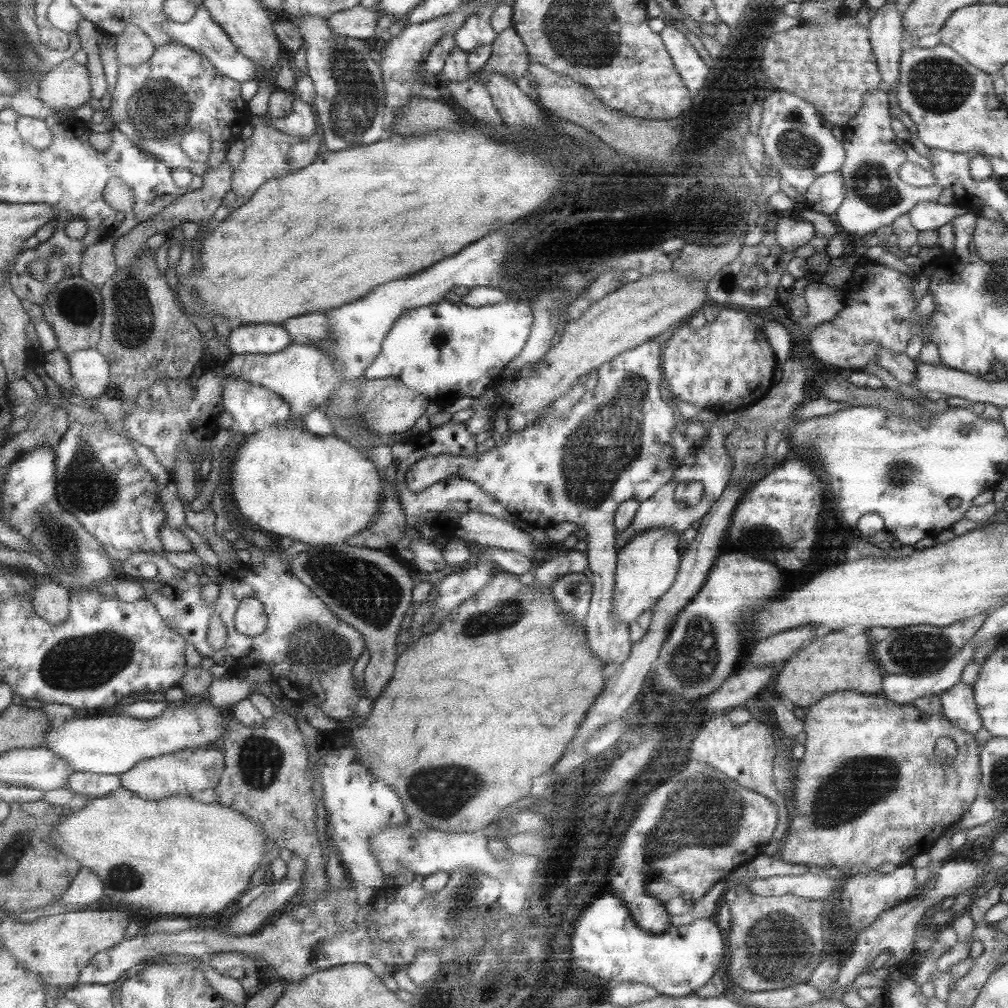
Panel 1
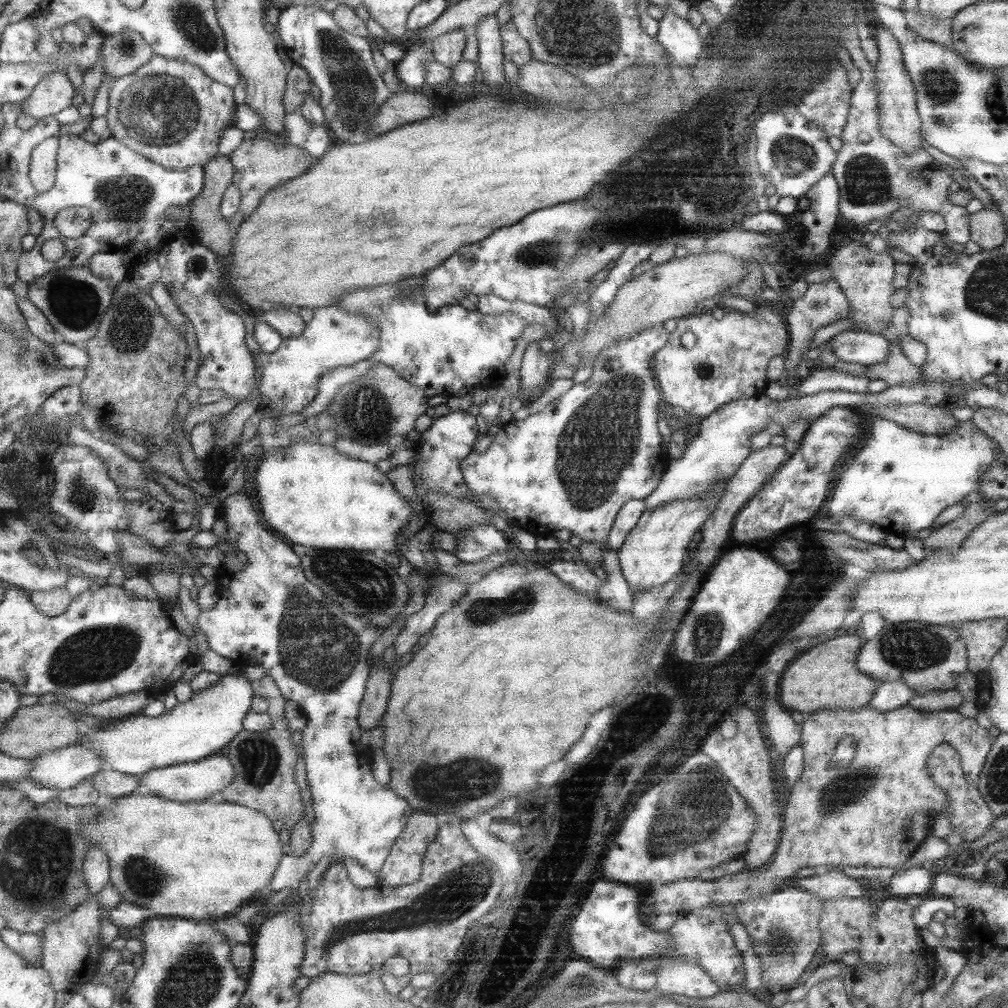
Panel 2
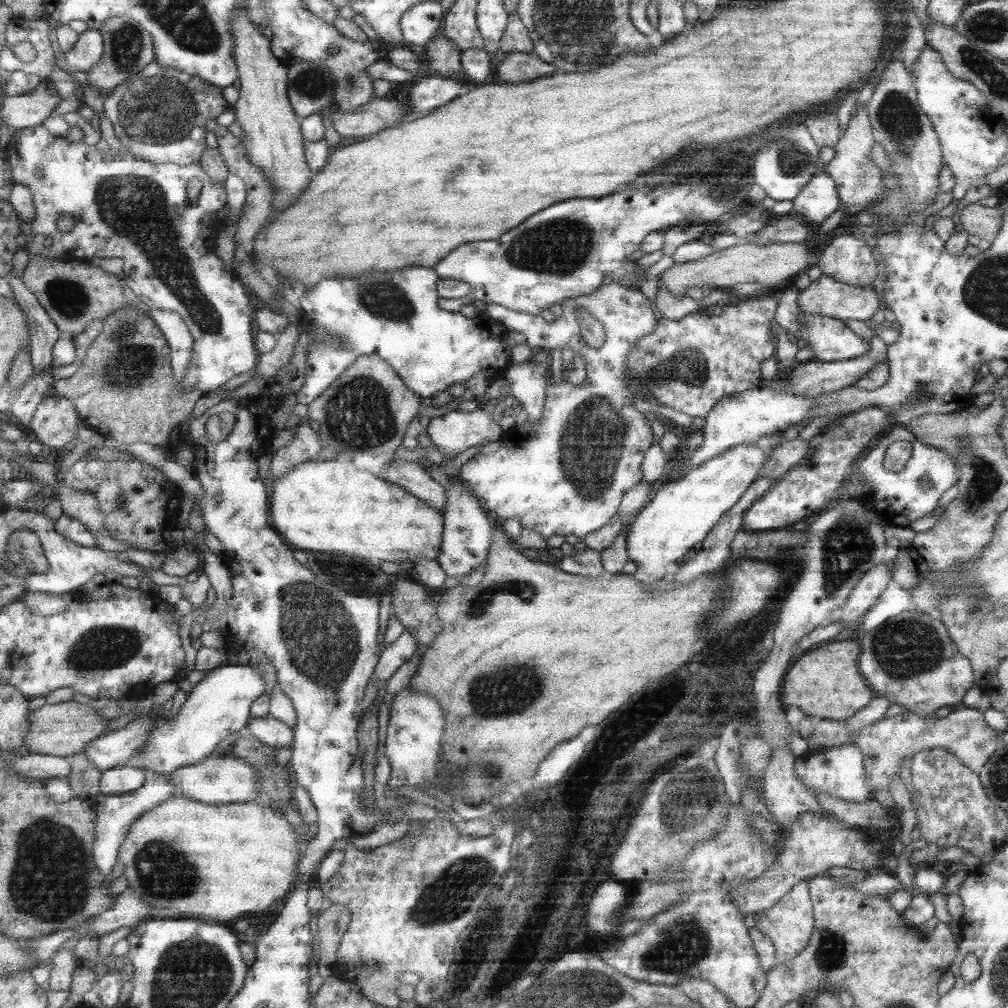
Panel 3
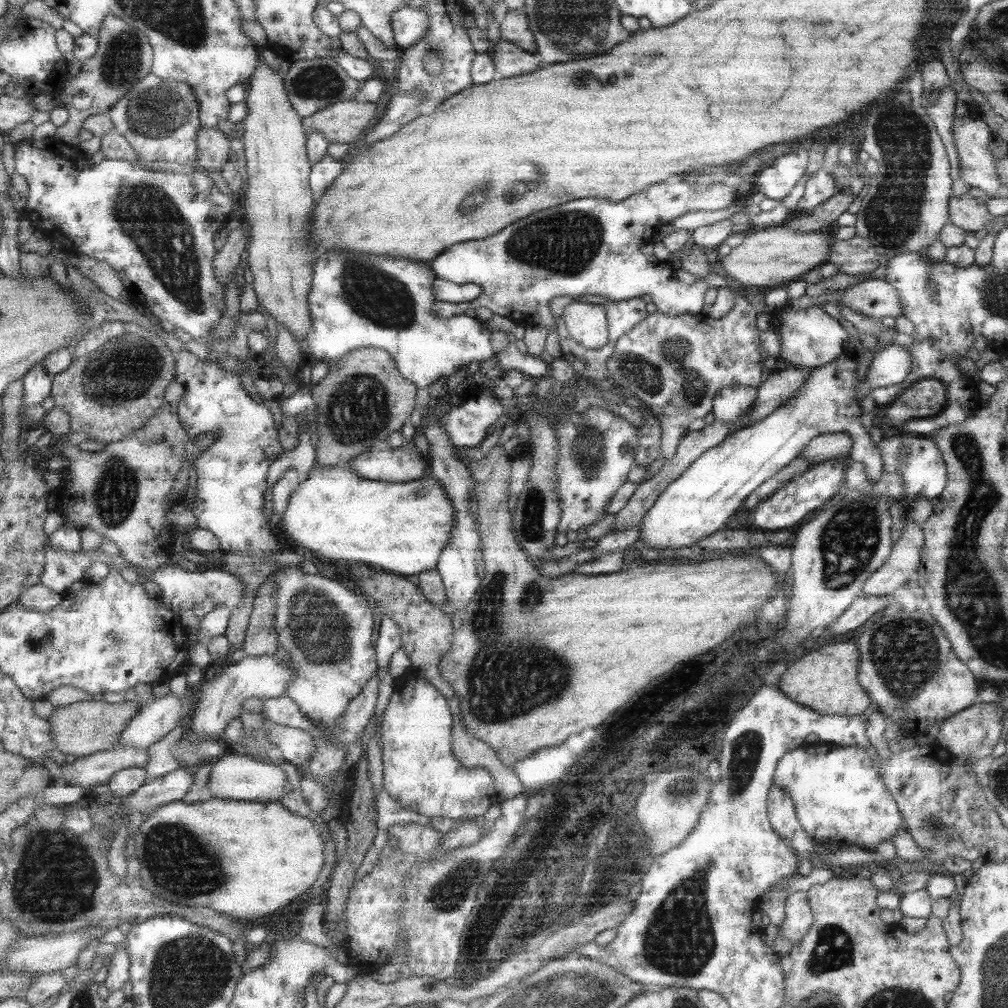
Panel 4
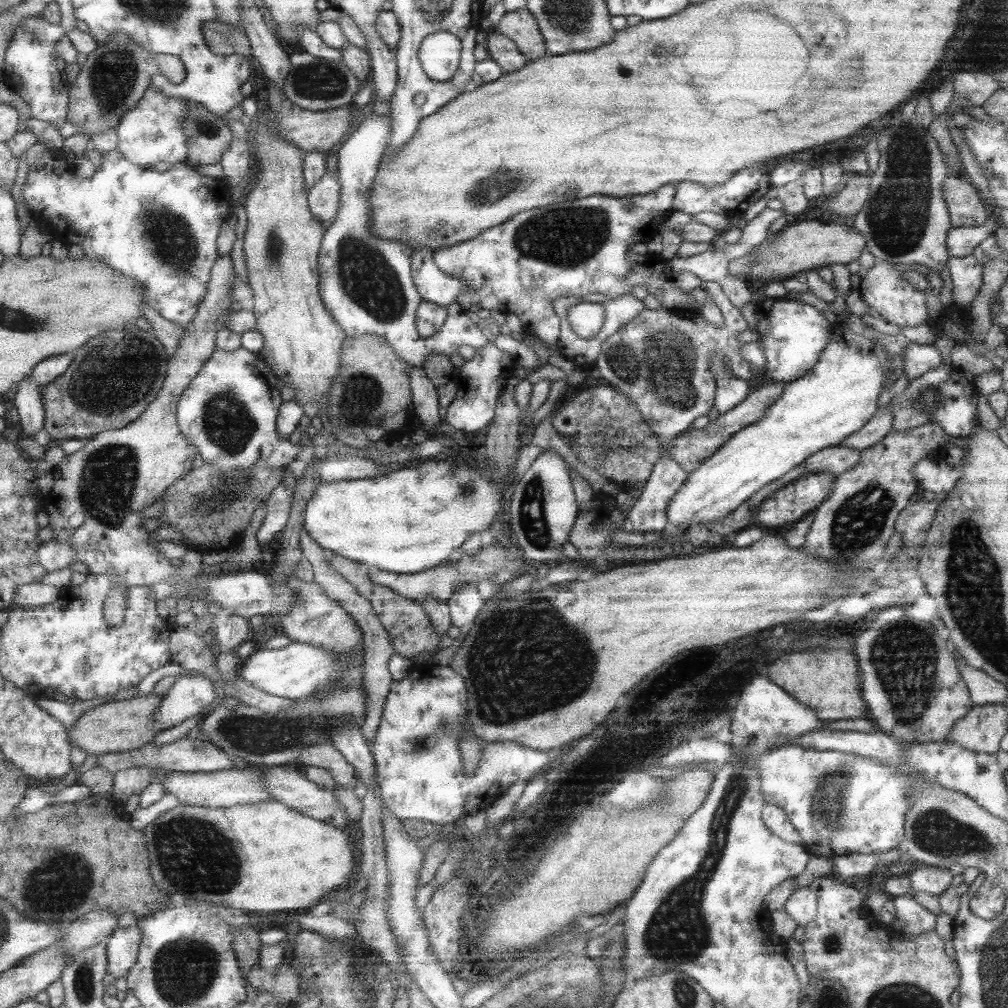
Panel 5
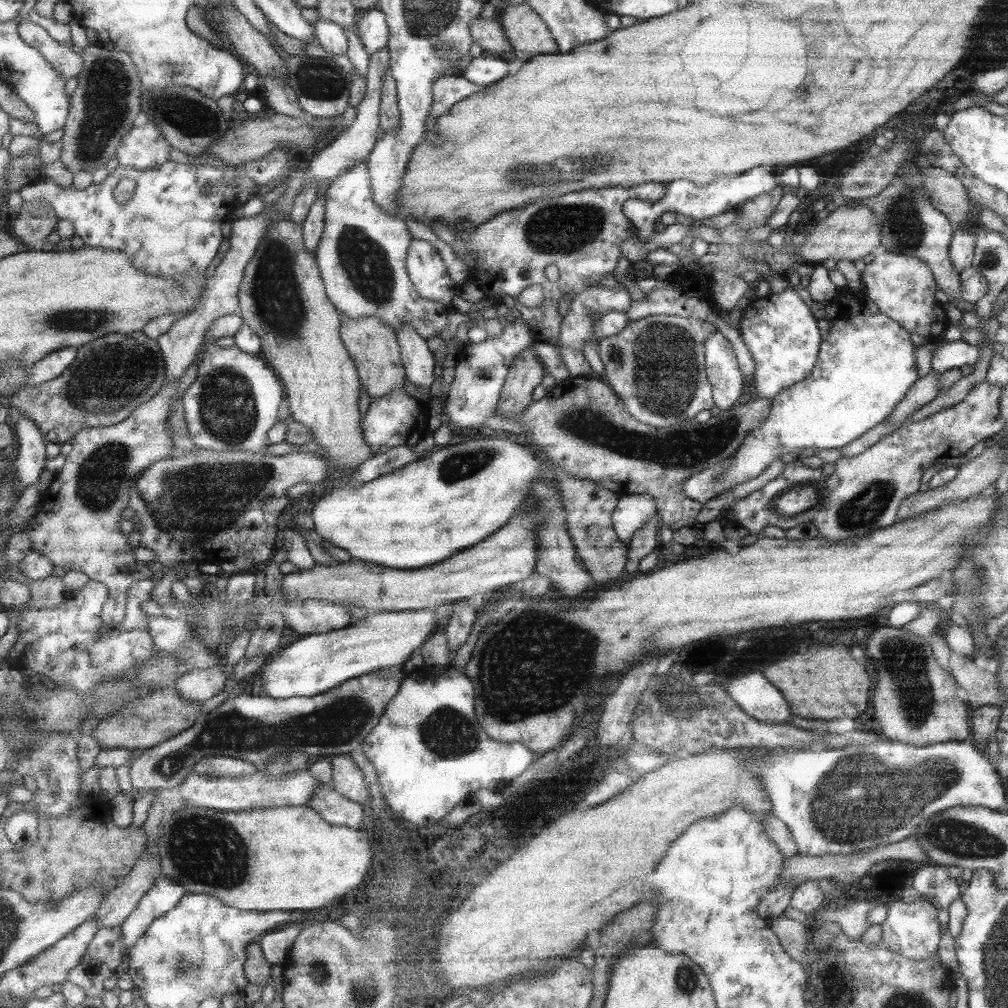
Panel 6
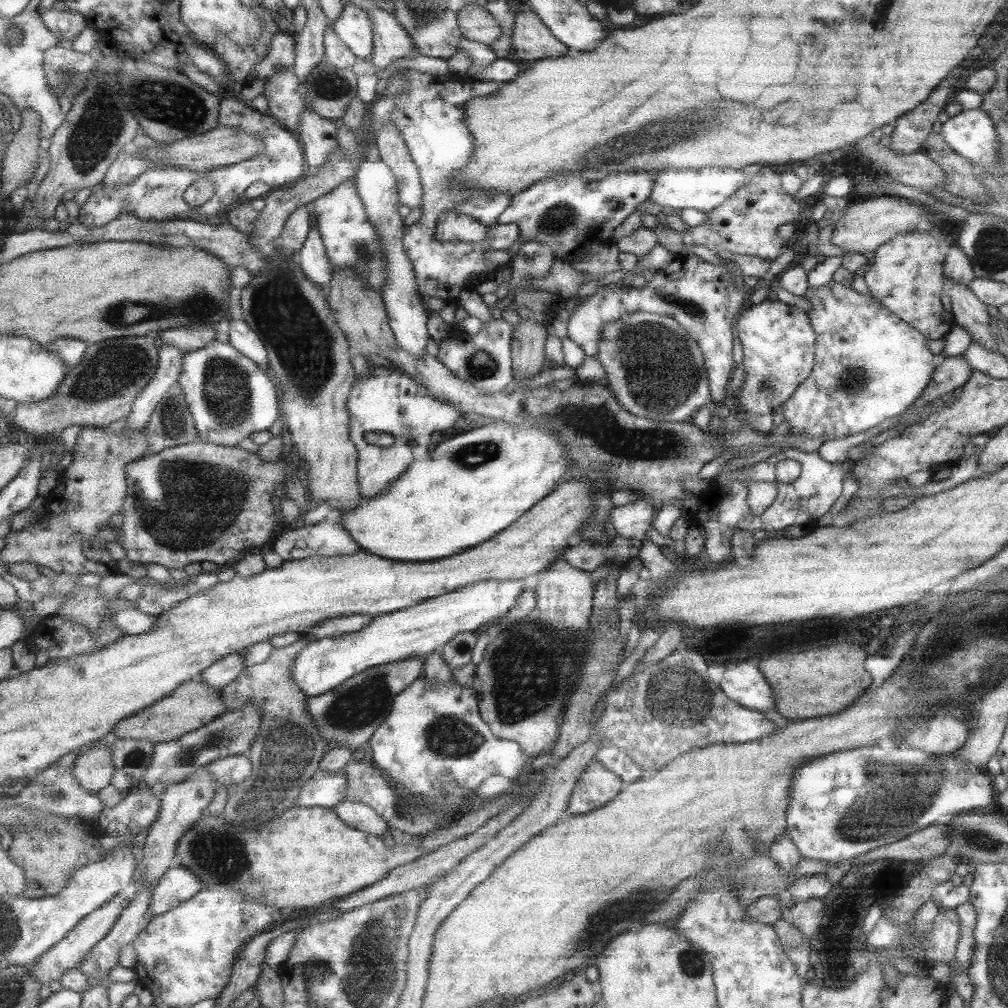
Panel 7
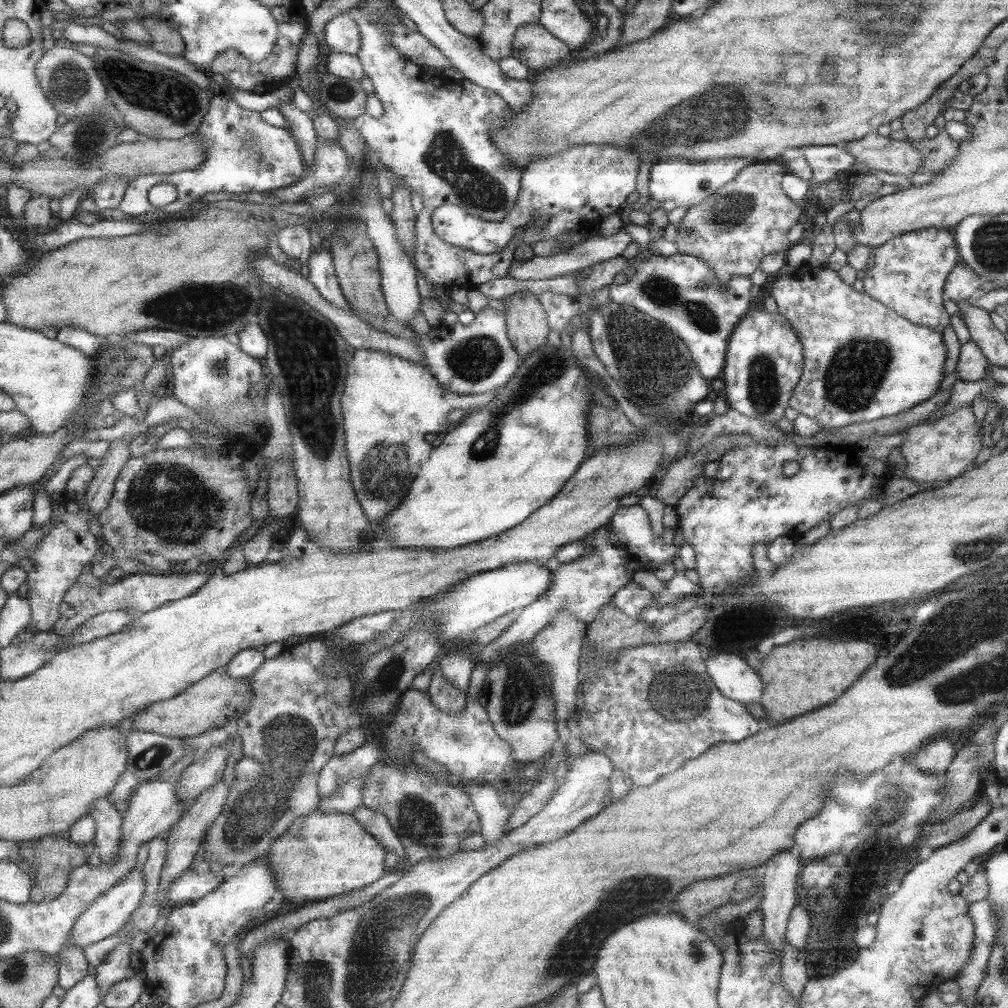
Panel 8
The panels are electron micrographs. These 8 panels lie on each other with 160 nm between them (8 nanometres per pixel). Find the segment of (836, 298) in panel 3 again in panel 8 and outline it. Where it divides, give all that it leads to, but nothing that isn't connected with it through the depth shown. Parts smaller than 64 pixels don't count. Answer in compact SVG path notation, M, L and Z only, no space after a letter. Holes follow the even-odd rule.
M925 228L904 233L873 249L869 270L860 280L862 292L911 324L941 334L950 319L941 305L943 285L946 276L958 264L957 256L954 239L945 229Z

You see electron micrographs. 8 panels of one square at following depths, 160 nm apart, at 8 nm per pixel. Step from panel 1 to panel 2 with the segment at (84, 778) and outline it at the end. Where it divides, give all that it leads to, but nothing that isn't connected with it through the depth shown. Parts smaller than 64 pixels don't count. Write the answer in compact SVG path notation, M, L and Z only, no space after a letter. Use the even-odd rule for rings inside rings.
M102 770L95 774L92 779L95 788L104 800L113 800L131 795L139 788L140 780L142 780L140 775L110 770Z

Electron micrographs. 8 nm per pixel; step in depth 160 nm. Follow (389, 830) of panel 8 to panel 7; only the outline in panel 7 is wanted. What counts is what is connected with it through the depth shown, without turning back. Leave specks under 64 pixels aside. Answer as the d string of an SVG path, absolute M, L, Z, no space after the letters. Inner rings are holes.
M347 799L335 806L334 812L345 824L351 825L351 828L380 837L389 832L387 820L383 820L371 805Z

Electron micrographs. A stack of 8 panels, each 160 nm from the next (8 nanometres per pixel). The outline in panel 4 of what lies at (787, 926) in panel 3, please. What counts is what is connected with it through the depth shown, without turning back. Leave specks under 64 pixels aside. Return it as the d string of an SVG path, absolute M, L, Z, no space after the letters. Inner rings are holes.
M796 891L786 895L784 900L784 919L779 926L779 934L792 946L807 932L812 921L812 912L806 892Z

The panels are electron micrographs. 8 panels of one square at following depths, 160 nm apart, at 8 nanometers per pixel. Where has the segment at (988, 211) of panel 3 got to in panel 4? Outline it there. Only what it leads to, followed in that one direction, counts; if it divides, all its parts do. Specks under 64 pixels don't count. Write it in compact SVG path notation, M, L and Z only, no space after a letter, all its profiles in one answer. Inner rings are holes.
M966 193L960 196L951 196L947 210L949 223L971 234L985 228L993 217L986 210L983 200L972 198Z

